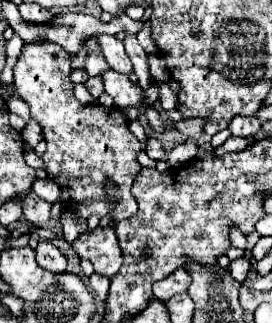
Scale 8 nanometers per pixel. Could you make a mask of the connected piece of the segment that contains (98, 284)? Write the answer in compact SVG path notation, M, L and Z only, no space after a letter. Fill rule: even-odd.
M92 274L92 276L90 276L90 288L94 290L96 298L106 300L106 296L108 296L108 286L110 286L110 278L104 278L104 276L100 276L100 274Z

